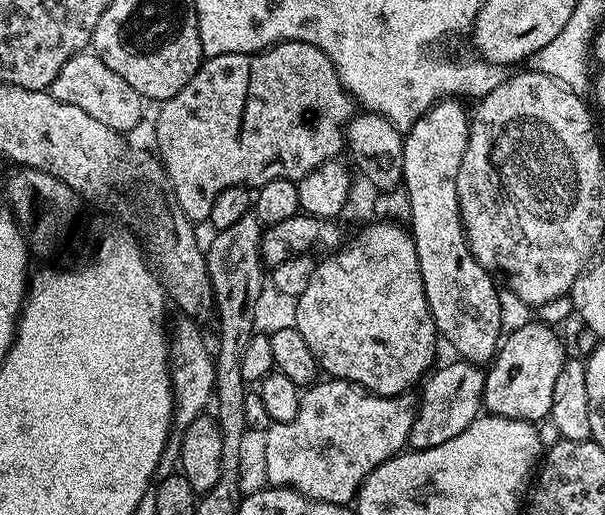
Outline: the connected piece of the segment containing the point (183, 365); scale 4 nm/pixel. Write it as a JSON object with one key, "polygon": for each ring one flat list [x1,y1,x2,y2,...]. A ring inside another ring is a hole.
{"polygon":[[188,317,178,318,177,324,172,324,169,341,169,376,173,386,173,430,165,442,163,457,157,466,157,475,164,477,174,470,181,453,181,432,191,425,199,416,206,414,208,405,217,390,217,365,214,352,205,344,201,336,202,324]]}

